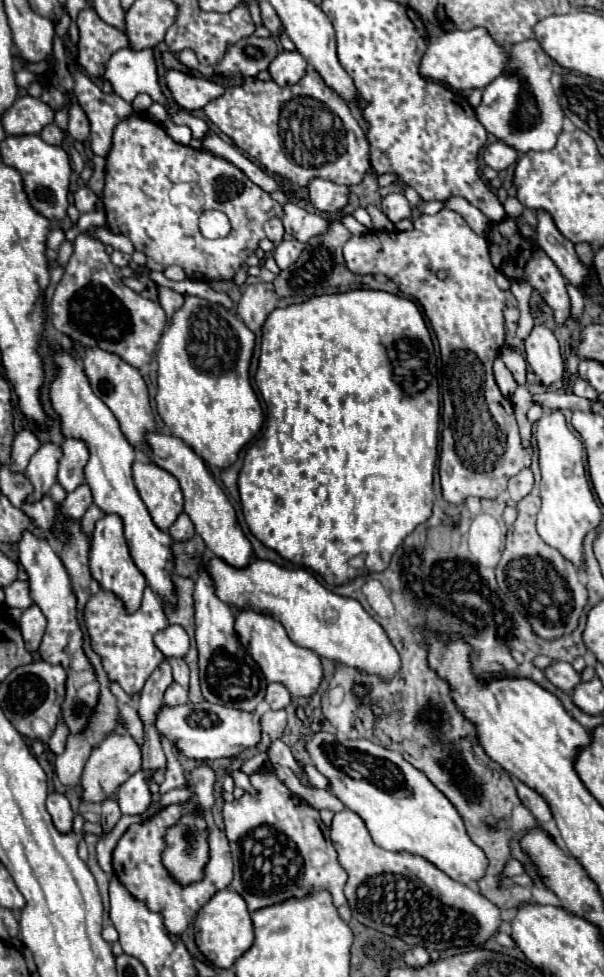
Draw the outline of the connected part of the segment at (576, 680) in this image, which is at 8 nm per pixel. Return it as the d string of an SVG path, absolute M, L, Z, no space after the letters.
M554 662L554 664L550 664L546 668L546 676L548 676L548 680L554 686L558 686L560 690L564 690L568 694L582 682L580 674L568 662Z

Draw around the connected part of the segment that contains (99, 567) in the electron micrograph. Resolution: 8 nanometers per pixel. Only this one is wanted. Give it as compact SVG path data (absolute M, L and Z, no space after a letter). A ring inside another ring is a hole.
M106 514L102 520L96 522L96 528L92 532L92 548L90 548L90 572L102 590L112 592L124 604L124 610L128 614L140 608L142 594L146 588L146 578L142 576L142 572L136 568L134 560L130 558L128 544L122 532L122 520L114 514Z

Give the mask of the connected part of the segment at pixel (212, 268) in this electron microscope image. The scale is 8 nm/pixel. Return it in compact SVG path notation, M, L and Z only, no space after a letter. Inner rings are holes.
M140 112L118 122L114 128L112 150L106 156L104 210L106 210L106 218L108 218L106 226L114 234L128 236L132 240L134 248L148 256L146 266L150 270L166 270L168 266L176 264L176 266L186 270L188 278L206 280L206 282L232 280L234 274L240 270L242 262L254 254L254 250L258 248L258 242L262 238L266 238L264 224L270 218L274 218L274 216L282 218L282 214L284 214L282 206L278 202L274 202L270 198L270 194L264 192L260 186L250 182L248 176L240 168L236 168L232 162L228 162L222 156L216 156L210 150L196 150L192 146L184 146L184 144L174 142L158 122L154 122L152 118L148 118L146 114L140 114ZM178 182L192 182L192 184L200 186L200 190L204 194L202 212L204 210L220 210L228 216L232 230L226 238L218 238L218 240L204 238L200 232L200 226L198 226L198 218L202 212L172 206L168 192Z

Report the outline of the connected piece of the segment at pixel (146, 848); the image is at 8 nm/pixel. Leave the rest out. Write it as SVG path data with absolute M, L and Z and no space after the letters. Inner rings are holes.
M192 800L186 802L178 802L178 804L170 804L166 808L162 808L156 816L152 816L150 820L142 822L142 824L132 824L122 838L118 840L116 848L114 848L114 856L112 856L112 864L114 864L114 874L118 876L118 880L130 890L130 894L138 900L144 900L148 904L150 910L160 912L164 916L164 926L170 934L180 936L188 924L192 922L192 918L198 914L198 910L222 888L228 888L234 874L232 874L232 854L230 854L230 844L228 838L224 834L224 830L220 828L208 828L208 848L210 848L210 858L208 864L204 866L204 878L200 882L192 882L188 886L182 886L178 880L174 880L168 872L168 868L162 864L162 852L168 848L166 842L166 832L176 826L180 822L182 816L186 814L198 814L200 806Z

